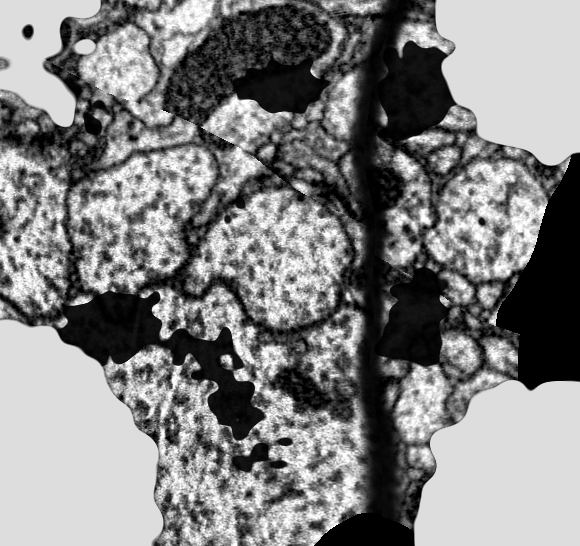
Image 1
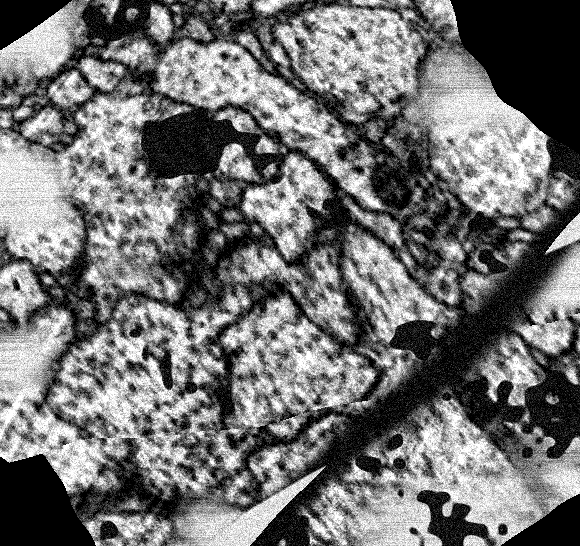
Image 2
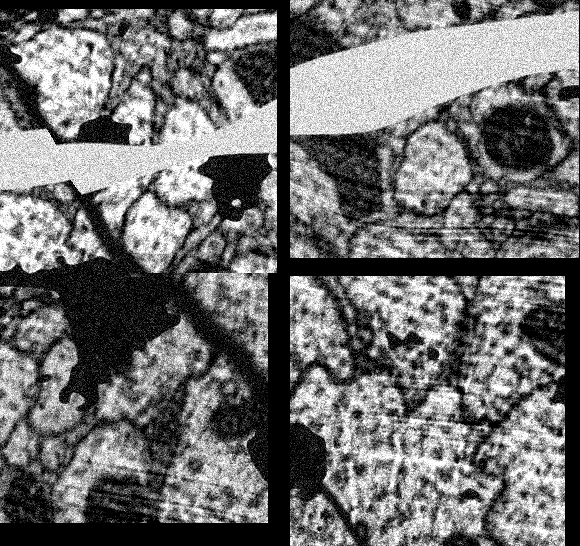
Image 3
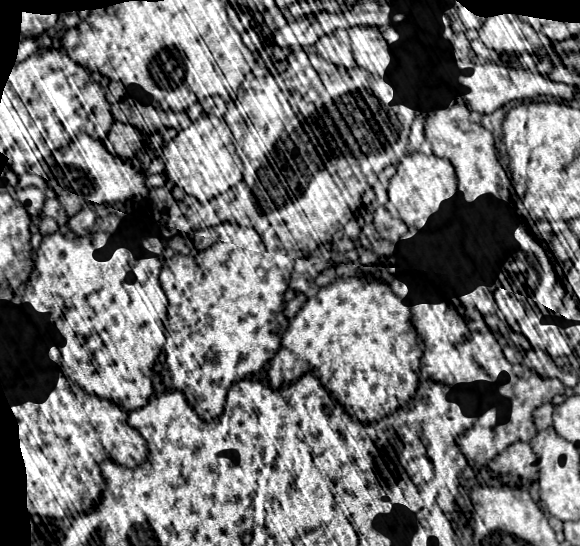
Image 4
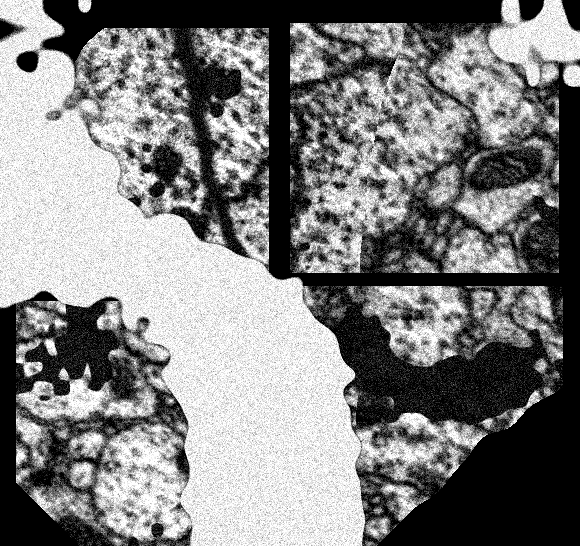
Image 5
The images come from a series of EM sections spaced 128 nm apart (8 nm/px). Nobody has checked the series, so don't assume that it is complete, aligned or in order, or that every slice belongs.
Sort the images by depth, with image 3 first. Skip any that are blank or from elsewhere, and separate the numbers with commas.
3, 1, 4, 2, 5

